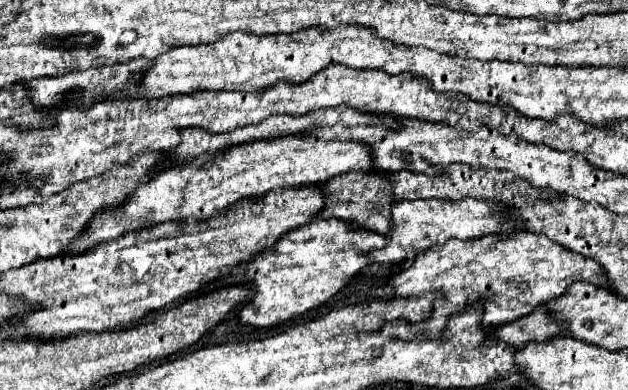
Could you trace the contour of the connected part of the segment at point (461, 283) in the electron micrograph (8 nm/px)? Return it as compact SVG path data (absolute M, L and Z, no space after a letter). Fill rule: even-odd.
M513 229L467 241L451 239L439 249L421 253L409 269L395 275L389 283L395 289L395 297L417 297L429 291L445 293L445 297L435 301L431 317L421 323L425 329L423 337L437 339L453 313L483 299L485 293L491 299L485 301L483 325L503 325L503 321L511 323L533 313L535 307L561 297L575 281L587 281L595 287L607 287L609 283L601 265L593 259L573 253L545 235Z

